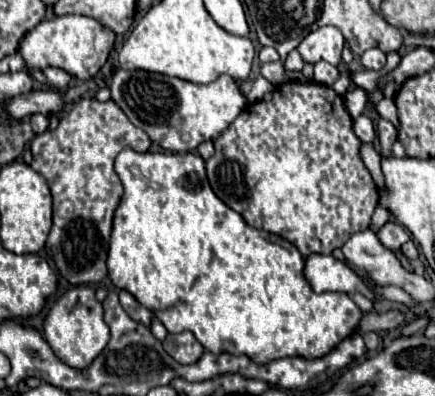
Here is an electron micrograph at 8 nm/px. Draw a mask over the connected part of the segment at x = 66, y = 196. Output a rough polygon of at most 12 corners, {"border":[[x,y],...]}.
{"border":[[113,100],[31,140],[53,194],[45,250],[69,284],[107,276],[113,170],[151,140]]}

